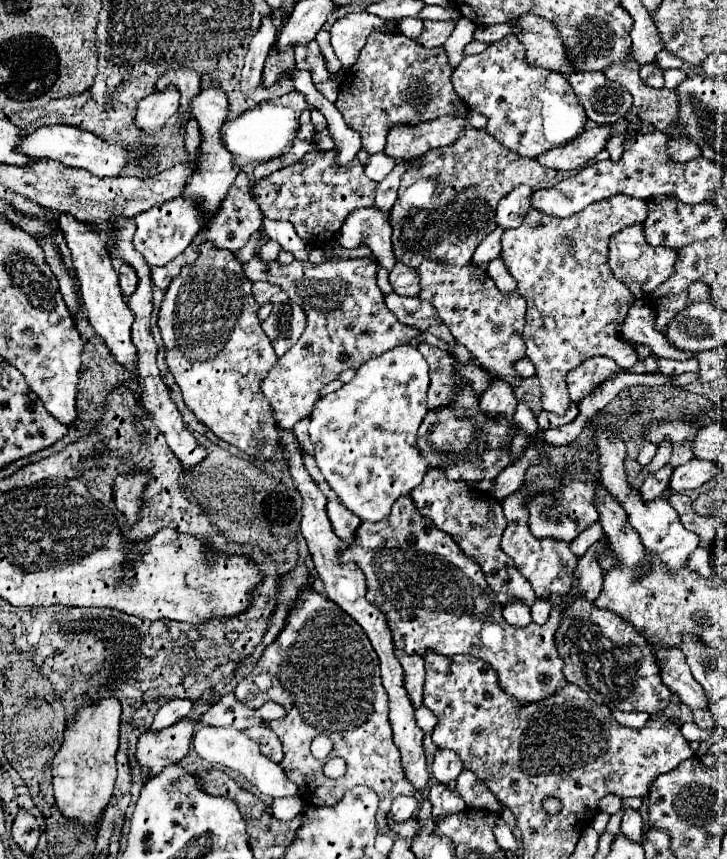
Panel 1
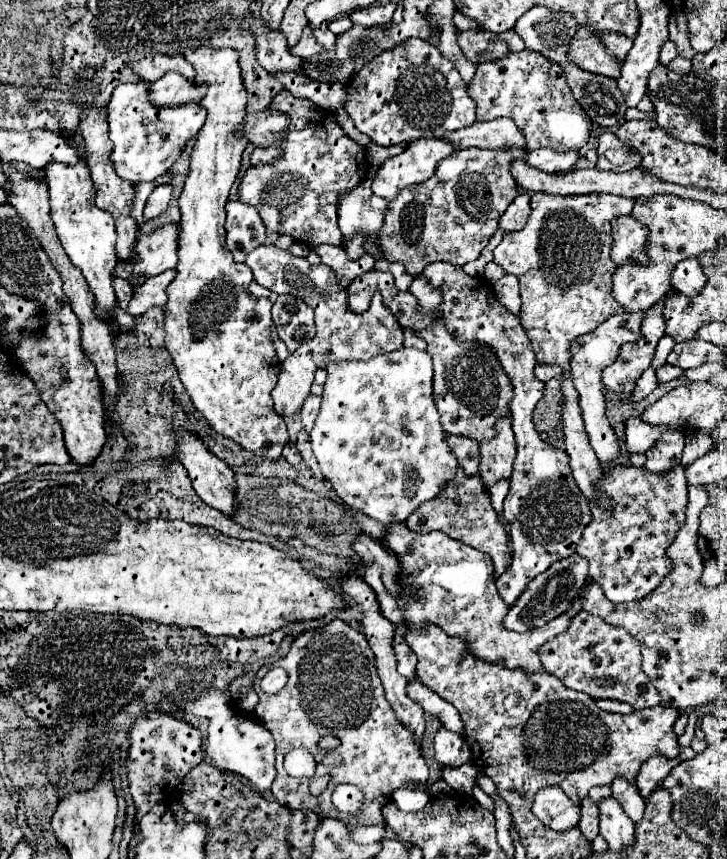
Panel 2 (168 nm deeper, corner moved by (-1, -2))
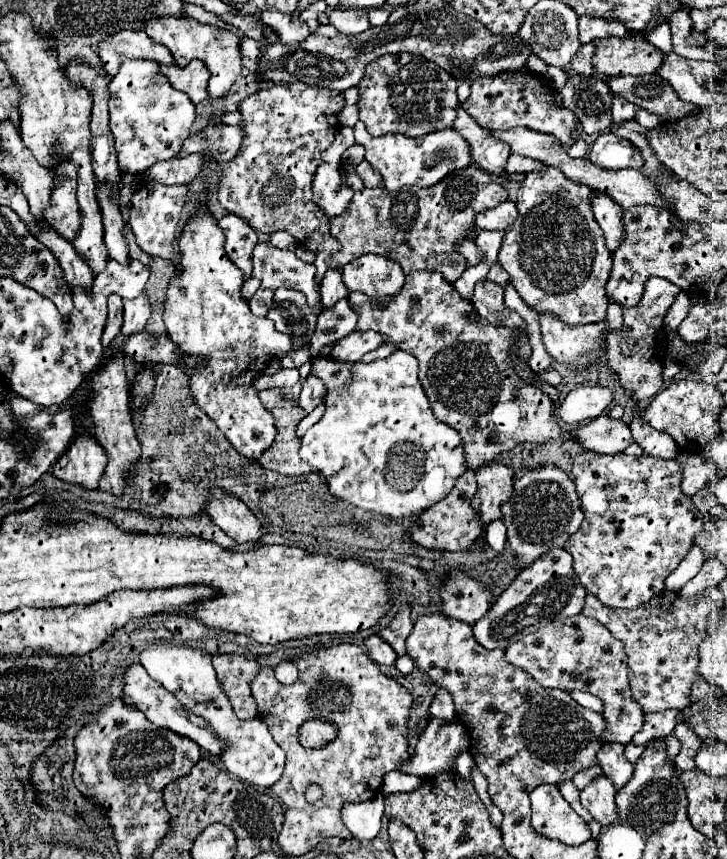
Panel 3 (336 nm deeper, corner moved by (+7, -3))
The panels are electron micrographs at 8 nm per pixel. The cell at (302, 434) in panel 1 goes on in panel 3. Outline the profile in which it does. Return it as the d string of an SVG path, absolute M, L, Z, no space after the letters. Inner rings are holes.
M309 373L309 377L303 381L303 389L299 395L299 405L311 413L325 397L325 385L321 385L321 381L317 381L317 377L313 377L313 373Z

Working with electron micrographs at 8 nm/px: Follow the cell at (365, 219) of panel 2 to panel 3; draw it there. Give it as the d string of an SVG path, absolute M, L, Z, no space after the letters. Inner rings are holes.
M341 127L333 145L329 145L329 149L325 149L321 155L321 165L313 177L313 201L327 213L327 217L341 215L353 197L353 191L343 183L339 175L341 155L353 143L353 127Z

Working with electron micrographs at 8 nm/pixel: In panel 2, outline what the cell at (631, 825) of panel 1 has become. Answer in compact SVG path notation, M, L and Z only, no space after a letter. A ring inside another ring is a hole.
M617 778L613 782L611 790L613 790L613 798L621 804L621 808L631 818L631 822L639 824L641 816L643 816L643 810L645 810L645 802L639 796L639 790L633 788L633 784L627 782L627 780L623 780L623 778Z

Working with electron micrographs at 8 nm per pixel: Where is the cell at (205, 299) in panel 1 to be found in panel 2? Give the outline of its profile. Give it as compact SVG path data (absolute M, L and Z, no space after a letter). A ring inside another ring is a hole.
M233 48L187 50L185 58L197 70L197 84L207 84L207 94L201 100L201 108L207 110L207 120L191 150L189 174L185 178L185 186L179 196L179 208L181 208L179 264L177 264L177 278L167 286L169 302L165 304L165 344L169 354L173 356L179 378L187 394L191 396L193 406L209 420L213 430L225 438L235 440L245 450L257 456L277 460L289 442L289 434L285 420L277 416L271 400L271 390L277 384L277 376L281 372L275 348L271 346L269 340L271 302L259 300L249 294L247 288L249 282L253 280L253 274L249 266L233 262L233 256L225 246L225 228L223 228L229 190L237 180L241 168L241 156L247 148L245 140L235 138L235 132L241 128L245 116L247 92L241 84L241 70L237 62L237 52Z

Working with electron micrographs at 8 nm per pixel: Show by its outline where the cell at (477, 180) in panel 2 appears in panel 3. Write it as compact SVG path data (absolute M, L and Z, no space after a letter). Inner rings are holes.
M469 165L467 169L453 171L443 181L439 181L433 187L419 189L419 187L401 187L399 191L387 191L387 189L363 189L353 195L353 201L349 203L349 211L345 211L341 217L329 219L331 235L341 241L343 249L336 253L318 252L313 264L316 267L316 282L321 285L323 275L327 269L342 269L349 261L363 255L363 253L375 253L385 255L393 261L397 261L407 275L409 271L439 271L447 277L449 283L455 283L461 273L467 269L467 261L463 255L459 255L453 249L453 243L457 239L463 239L469 229L475 229L475 215L483 209L493 209L493 205L499 205L501 201L507 201L507 191L503 185L499 185L495 179L491 179L485 171L481 171L477 165Z

